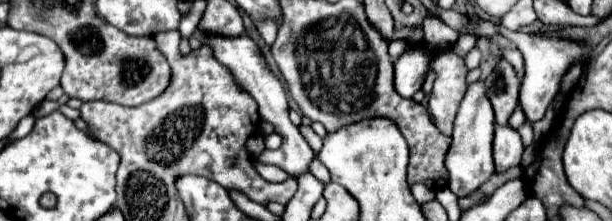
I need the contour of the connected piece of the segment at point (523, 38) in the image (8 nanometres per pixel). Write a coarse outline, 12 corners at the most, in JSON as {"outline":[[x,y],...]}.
{"outline":[[510,31],[525,57],[519,105],[543,119],[561,77],[585,61],[587,45]]}

